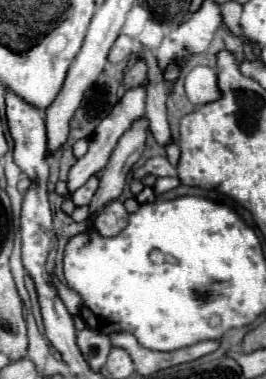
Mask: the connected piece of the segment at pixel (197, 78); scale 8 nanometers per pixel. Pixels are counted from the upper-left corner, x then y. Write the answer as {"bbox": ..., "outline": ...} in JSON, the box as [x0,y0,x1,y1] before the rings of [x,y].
{"bbox":[184,66,220,106],"outline":[[[196,66],[184,78],[186,96],[194,106],[212,102],[220,98],[218,84],[216,84],[216,70],[210,66]]]}

